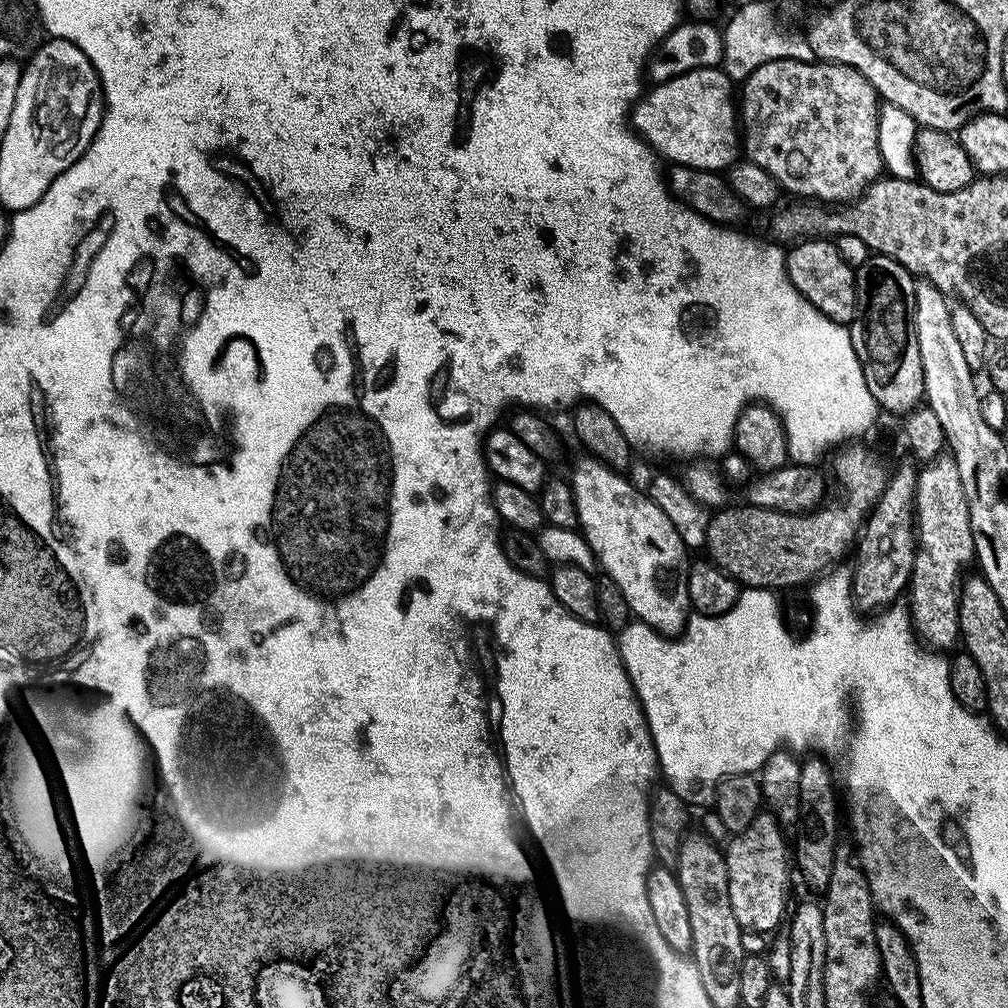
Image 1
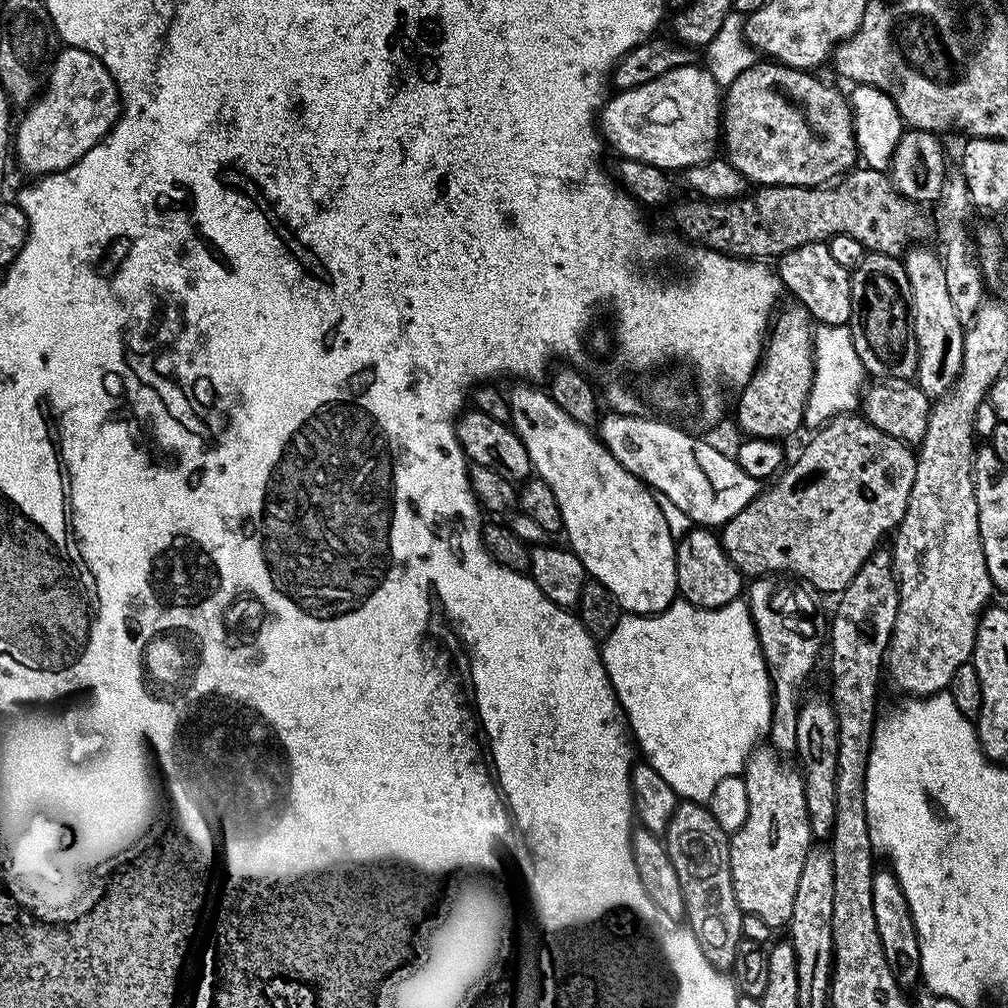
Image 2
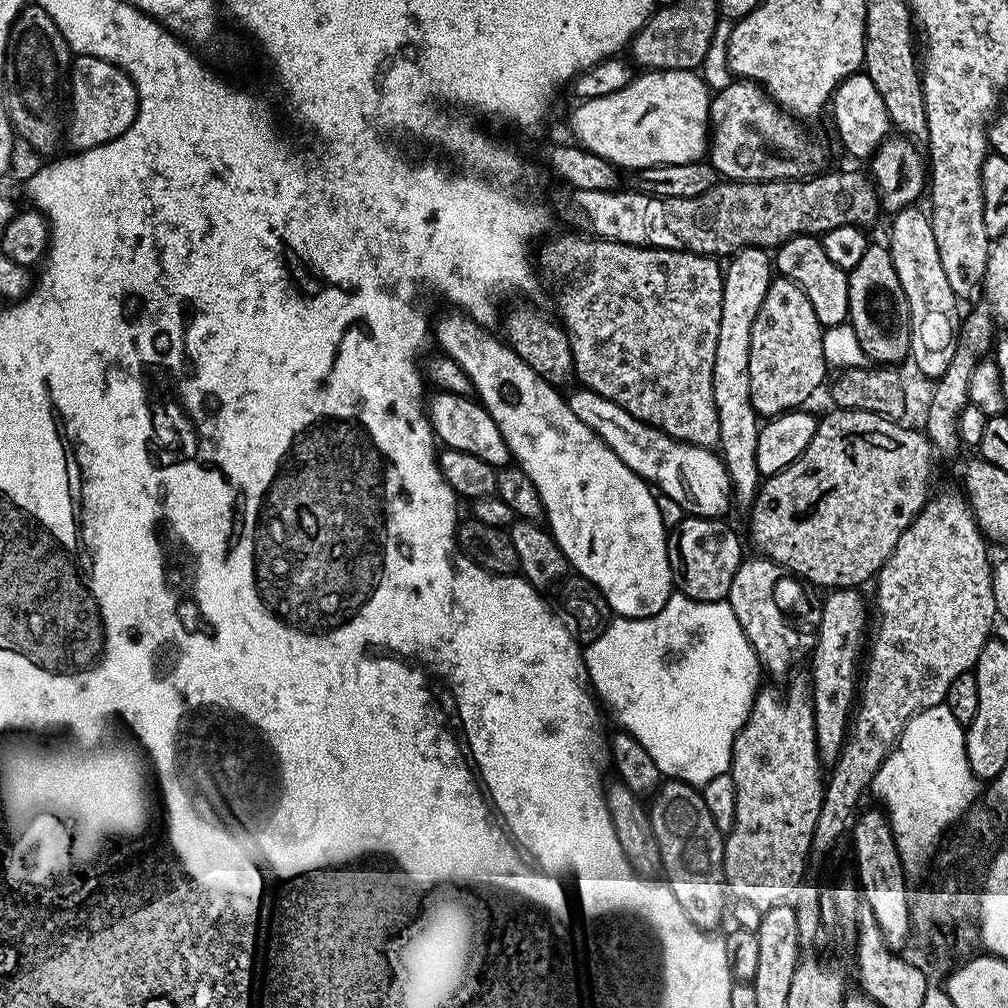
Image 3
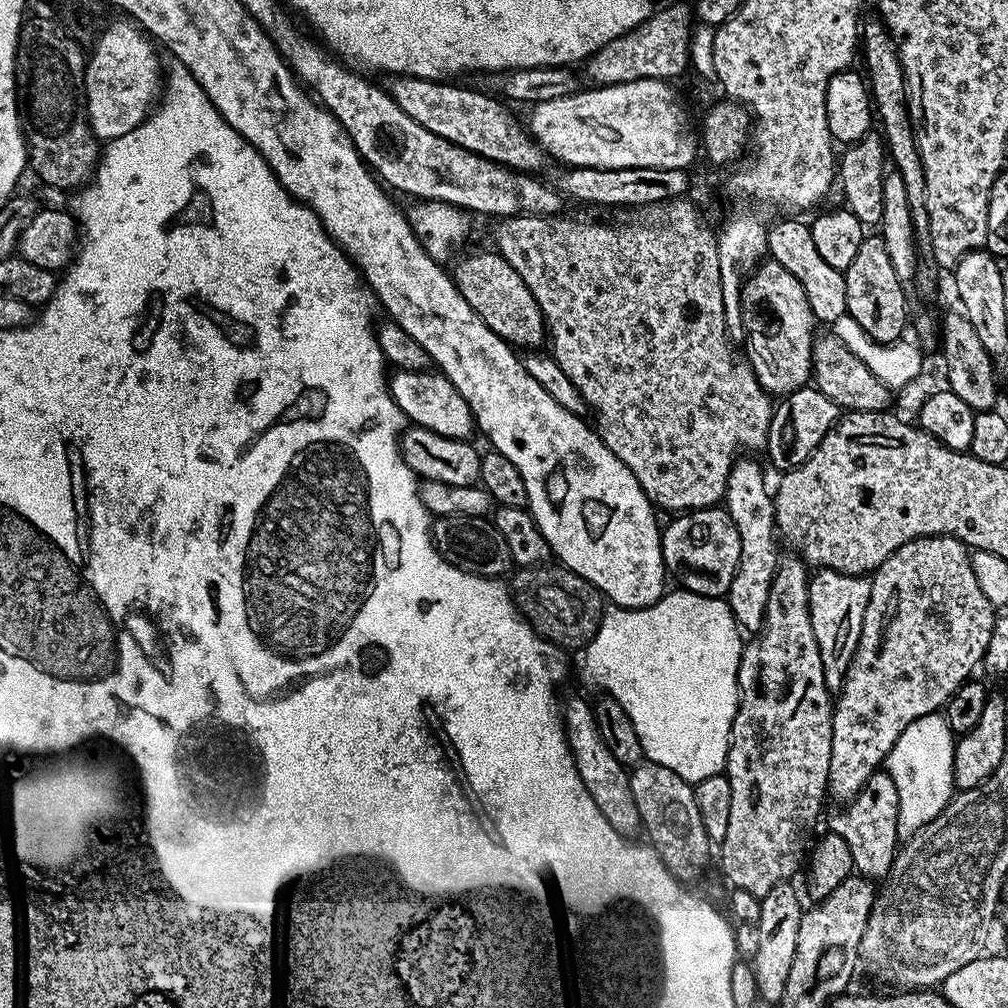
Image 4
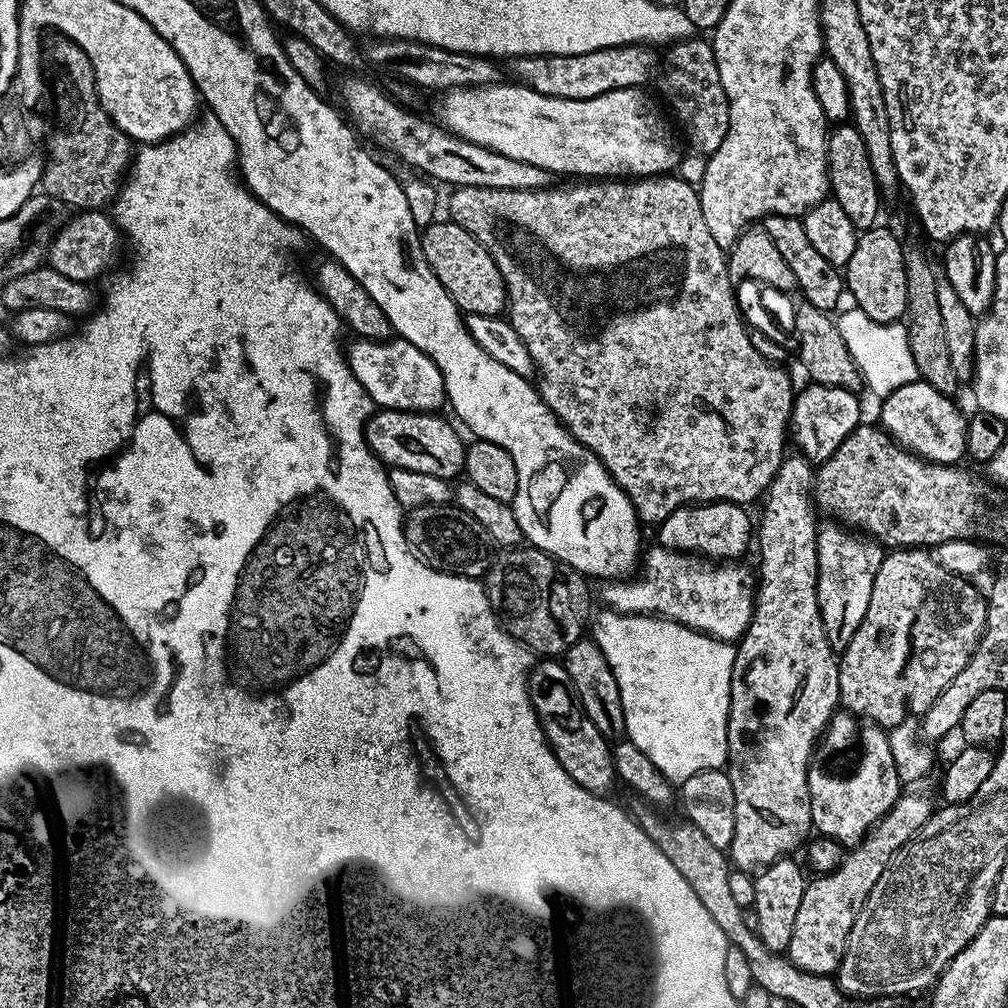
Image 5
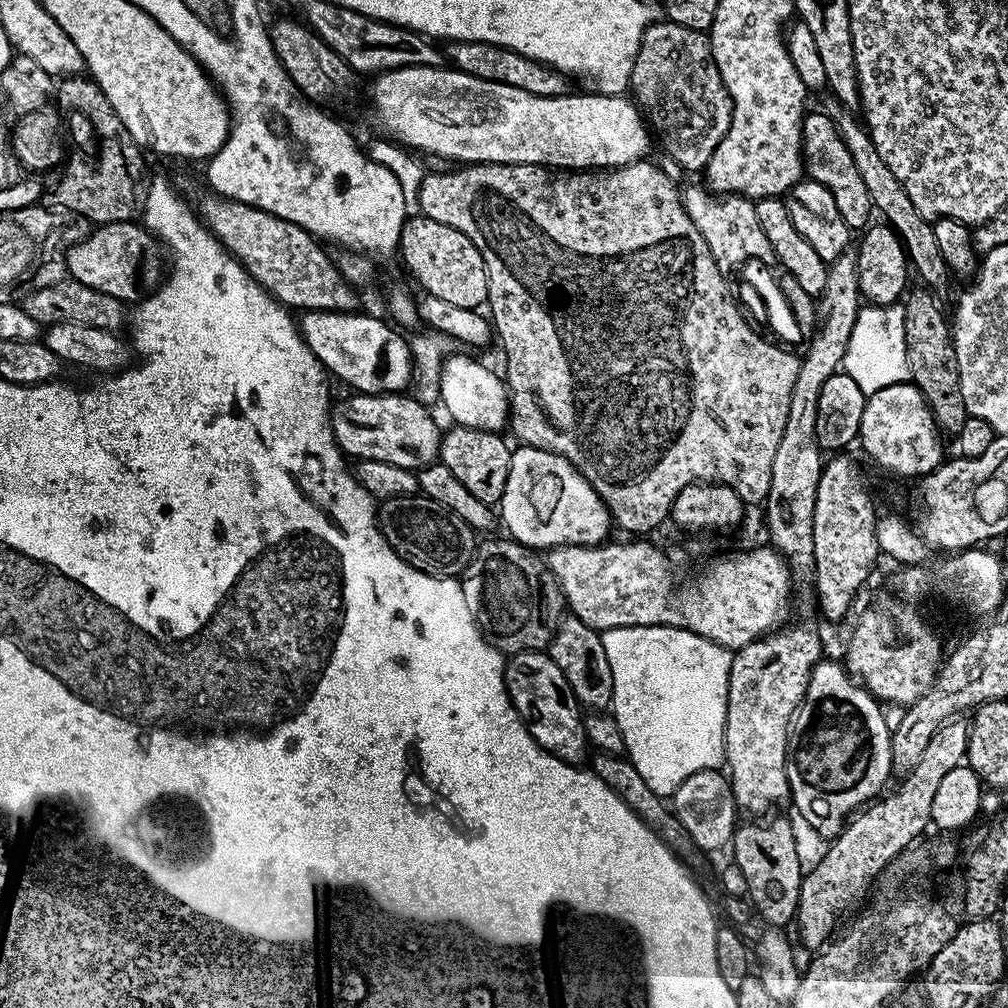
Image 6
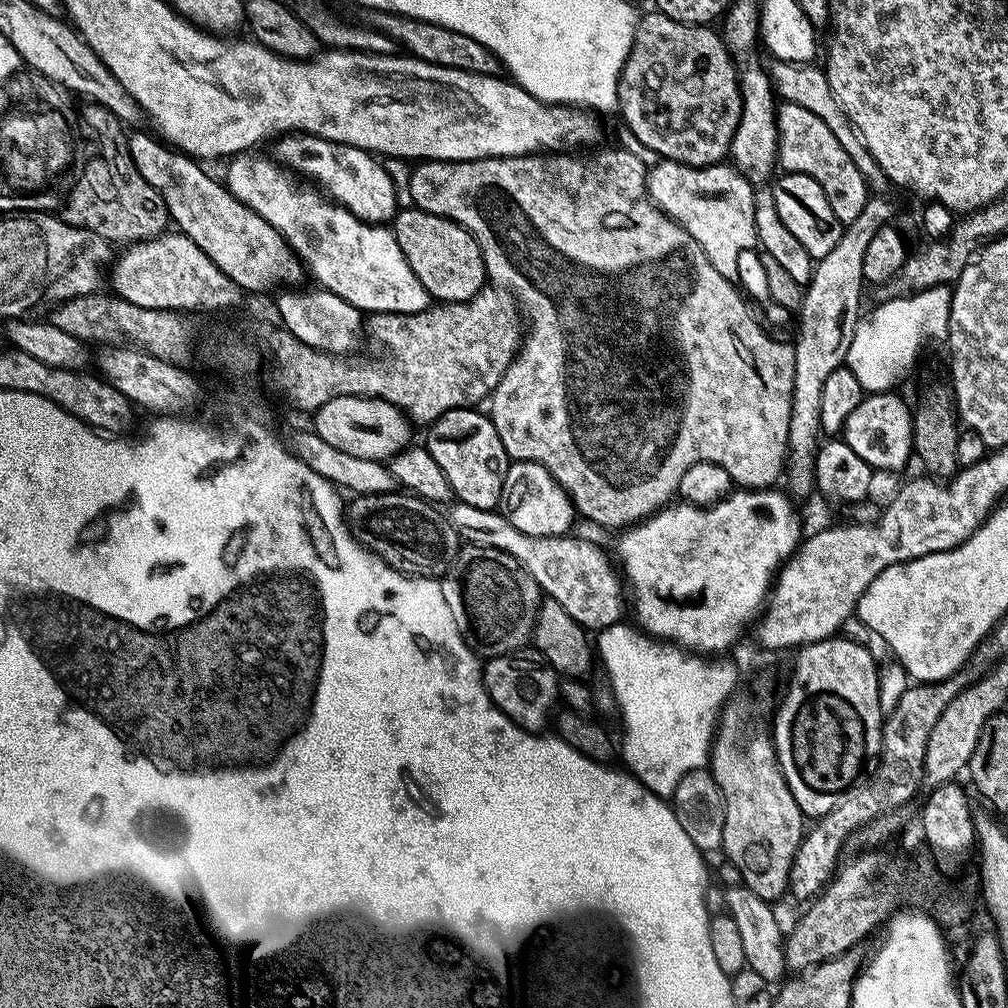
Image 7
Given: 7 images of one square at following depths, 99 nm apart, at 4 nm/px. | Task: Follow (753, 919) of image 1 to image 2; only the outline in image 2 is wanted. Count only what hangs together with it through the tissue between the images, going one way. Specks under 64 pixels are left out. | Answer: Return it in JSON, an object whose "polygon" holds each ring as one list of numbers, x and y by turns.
{"polygon":[[757,746,756,749,749,754,748,761,744,764,742,775,746,782,746,795,750,798,750,806,746,813,746,822,742,822,742,826,738,831,731,833,730,836,730,874,734,882,734,898,738,902,741,913,753,916,754,918,762,918,762,922,766,922,766,926,770,926,773,930,783,929,792,916,792,911,794,910,794,893,798,891,798,877,802,875,802,862,806,862,809,851,814,844,814,837,810,830,808,815,806,814,804,779,793,765,791,768,784,760,787,759,771,746,765,746,765,748,764,746]]}

